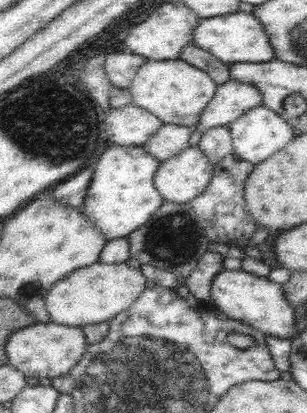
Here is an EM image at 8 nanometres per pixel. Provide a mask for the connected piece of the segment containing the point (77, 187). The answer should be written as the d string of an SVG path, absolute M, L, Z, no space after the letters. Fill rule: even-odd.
M84 168L82 172L70 176L56 186L49 196L55 198L58 202L71 206L72 208L80 208L82 206L86 191L90 182L92 182L92 174L96 168Z

